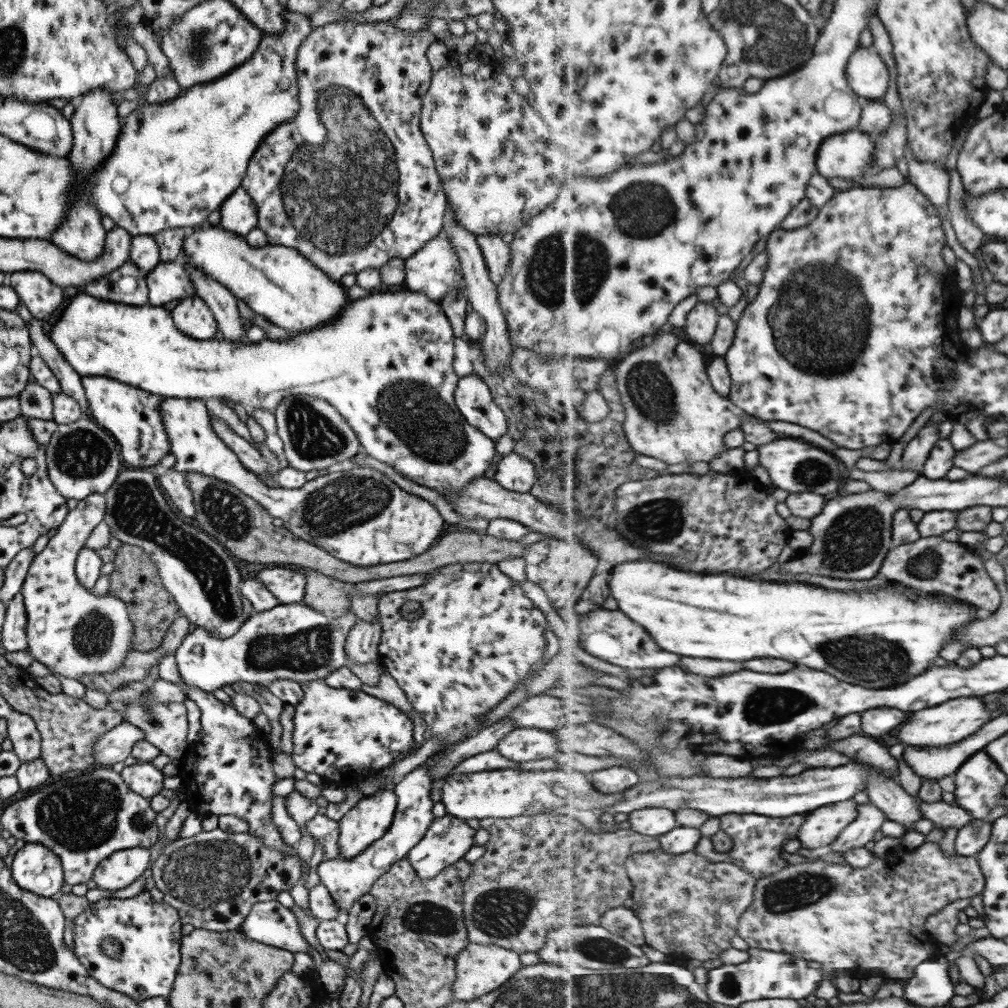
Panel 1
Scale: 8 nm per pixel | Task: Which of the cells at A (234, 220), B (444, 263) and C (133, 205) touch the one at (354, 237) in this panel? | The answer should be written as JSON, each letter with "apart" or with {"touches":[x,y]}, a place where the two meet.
{"A":{"touches":[253,203]},"B":{"touches":[423,244]},"C":{"touches":[283,122]}}

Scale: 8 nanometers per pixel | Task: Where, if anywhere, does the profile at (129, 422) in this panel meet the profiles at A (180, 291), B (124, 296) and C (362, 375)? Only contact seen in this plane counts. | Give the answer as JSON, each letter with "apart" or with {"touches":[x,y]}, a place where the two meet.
{"A":"apart","B":"apart","C":{"touches":[123,383]}}

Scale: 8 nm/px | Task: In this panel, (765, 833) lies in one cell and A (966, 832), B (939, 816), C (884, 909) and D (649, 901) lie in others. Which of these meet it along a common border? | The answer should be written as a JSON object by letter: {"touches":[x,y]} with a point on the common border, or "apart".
{"A":"apart","B":"apart","C":{"touches":[774,873]},"D":{"touches":[744,868]}}

